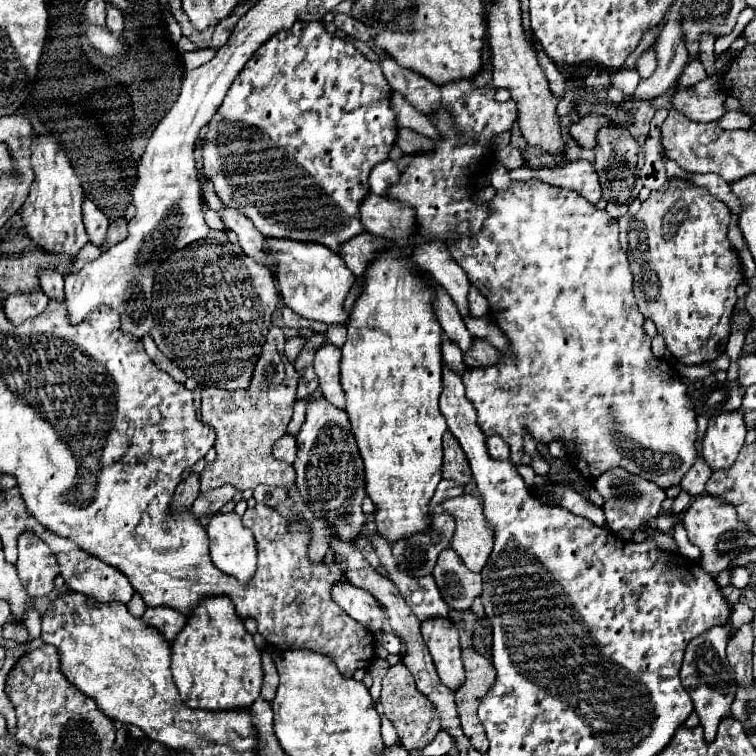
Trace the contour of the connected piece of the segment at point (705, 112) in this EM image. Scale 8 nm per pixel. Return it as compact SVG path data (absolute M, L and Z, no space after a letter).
M712 75L694 87L676 89L672 105L682 109L682 113L686 113L686 117L692 121L718 121L718 117L726 113L726 91L722 89L720 77Z

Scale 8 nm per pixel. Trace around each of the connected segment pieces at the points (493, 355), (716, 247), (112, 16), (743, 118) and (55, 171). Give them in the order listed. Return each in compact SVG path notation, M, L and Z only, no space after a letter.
M474 339L474 345L470 347L470 353L464 353L464 361L468 367L480 367L480 365L492 365L498 361L500 351L494 349L488 341Z
M678 185L678 187L668 187L662 191L652 191L650 197L642 203L640 211L636 215L628 215L628 217L620 217L620 243L622 249L628 253L628 261L630 261L630 269L634 273L634 297L638 301L638 309L646 319L652 319L658 333L664 337L668 351L684 365L702 365L702 363L710 363L714 359L718 359L726 349L728 337L730 337L730 317L736 305L736 287L744 281L744 273L742 273L742 263L738 259L738 255L734 253L730 241L728 241L728 223L730 223L730 211L728 207L718 201L716 197L712 197L706 189L702 187L694 187L694 185Z
M108 3L106 27L108 27L112 33L116 33L116 37L122 37L122 33L124 33L124 17L122 17L122 13L120 13L114 5L110 5L110 3Z
M728 111L720 121L718 125L722 129L750 129L750 117L742 111Z
M42 135L32 141L32 169L36 177L20 209L26 235L46 253L70 255L70 257L78 255L82 247L88 243L88 235L82 223L84 191L80 179L74 175L68 157L64 155L62 147L56 143L54 137Z

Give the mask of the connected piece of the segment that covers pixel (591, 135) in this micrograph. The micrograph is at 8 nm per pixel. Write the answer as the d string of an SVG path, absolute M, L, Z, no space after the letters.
M584 115L578 121L572 121L568 127L568 133L572 135L572 139L584 147L584 149L594 149L596 147L596 133L600 131L600 127L608 125L610 119L602 117L602 115Z

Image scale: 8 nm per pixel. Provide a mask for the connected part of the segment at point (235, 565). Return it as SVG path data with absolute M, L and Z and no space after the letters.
M216 513L208 521L212 563L226 575L248 583L256 571L256 541L250 529L242 525L242 517L232 513Z

